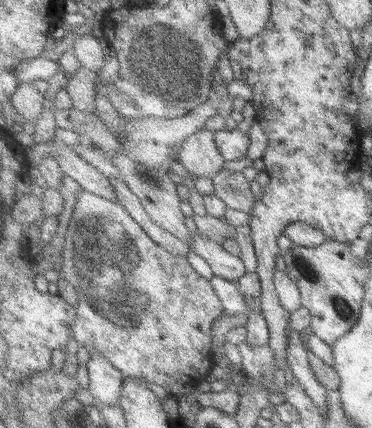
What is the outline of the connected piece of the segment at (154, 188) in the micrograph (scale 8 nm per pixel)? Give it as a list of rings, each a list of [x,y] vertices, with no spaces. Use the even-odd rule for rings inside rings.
[[[215,96],[203,102],[189,113],[175,119],[155,119],[154,117],[126,118],[121,116],[120,150],[112,156],[112,162],[118,167],[118,173],[130,190],[138,195],[141,203],[149,212],[150,218],[165,231],[182,239],[190,245],[191,231],[185,225],[185,213],[181,209],[183,199],[179,197],[179,185],[171,179],[171,165],[175,163],[175,151],[173,147],[182,145],[194,133],[203,130],[208,119],[217,115]]]

